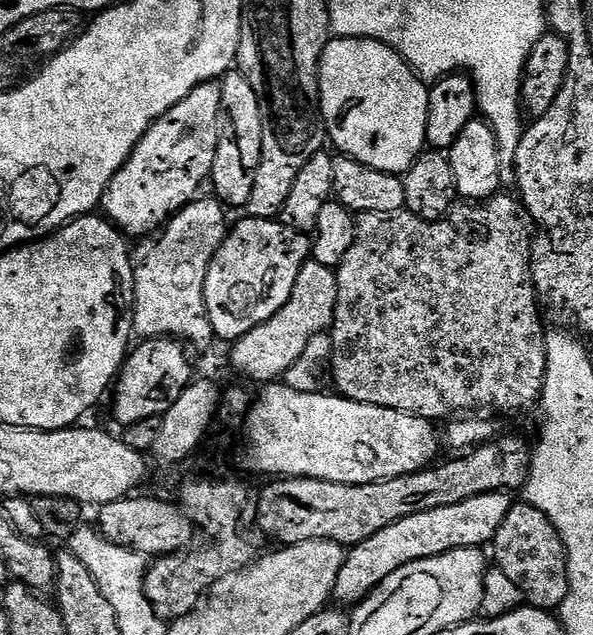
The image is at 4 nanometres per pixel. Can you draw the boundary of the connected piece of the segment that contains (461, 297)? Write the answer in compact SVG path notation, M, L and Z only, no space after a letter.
M496 193L487 202L455 205L439 222L425 222L423 218L418 218L405 208L391 214L357 215L352 248L348 248L348 256L344 256L341 266L336 270L338 299L332 327L334 351L328 366L332 372L334 369L333 389L341 397L373 406L406 410L409 414L431 420L450 420L467 412L490 412L486 410L495 410L498 414L514 414L517 410L528 409L533 402L535 405L541 399L546 383L548 330L547 327L542 327L542 318L538 315L540 295L534 288L534 273L530 270L532 223L530 214L521 201L513 193L506 193Z

